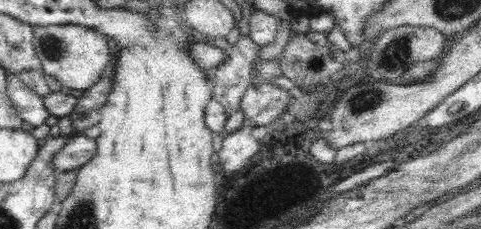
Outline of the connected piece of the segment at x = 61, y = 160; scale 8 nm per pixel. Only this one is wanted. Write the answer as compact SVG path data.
M79 134L67 142L65 148L61 150L53 160L53 168L57 173L67 172L81 168L97 154L97 140Z

